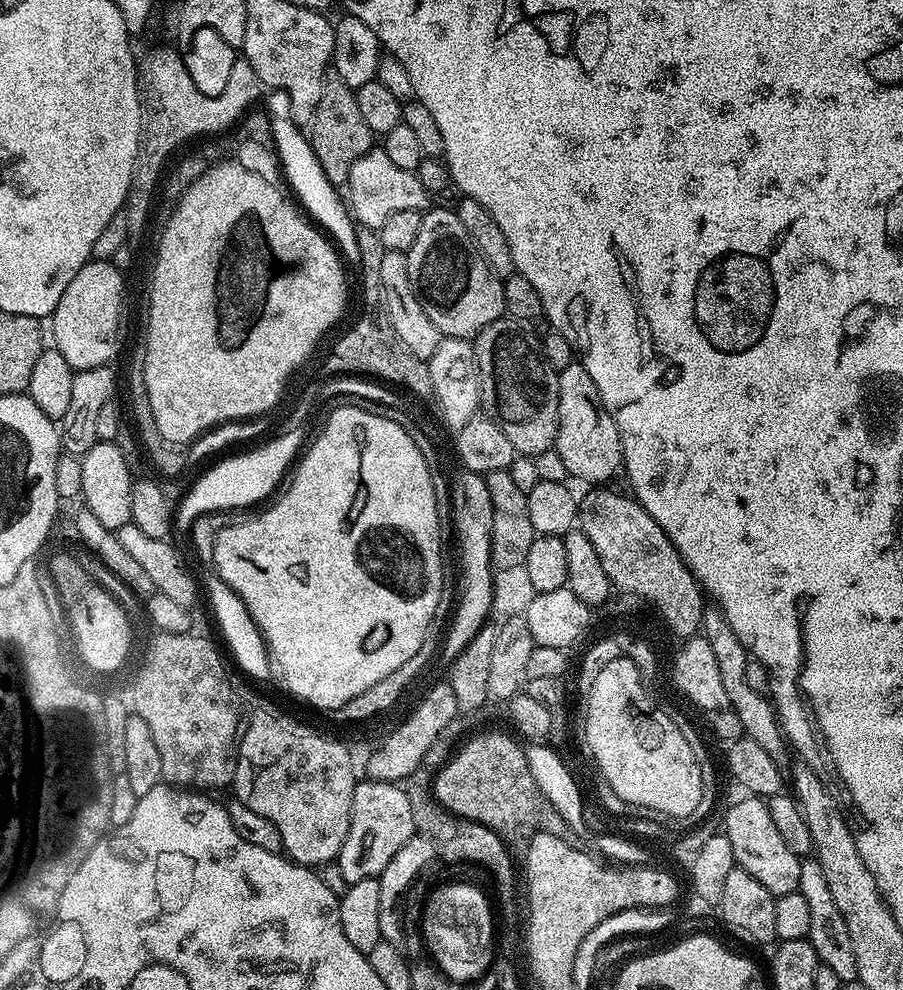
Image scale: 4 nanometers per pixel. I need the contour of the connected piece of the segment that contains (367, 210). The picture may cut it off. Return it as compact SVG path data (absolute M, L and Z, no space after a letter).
M374 146L364 152L350 166L350 174L346 185L346 203L357 225L379 230L382 222L390 218L390 214L398 214L402 210L420 212L430 204L428 191L415 172L402 170L390 158L386 158L383 147Z

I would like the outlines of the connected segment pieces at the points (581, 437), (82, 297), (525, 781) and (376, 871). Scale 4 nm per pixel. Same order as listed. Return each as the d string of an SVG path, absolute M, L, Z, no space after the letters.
M578 362L558 373L558 430L554 447L558 454L562 454L569 477L577 476L588 486L603 485L615 472L621 471L618 426L614 426L614 418L610 418L606 406L602 406L594 378L590 378Z
M90 259L87 264L82 266L82 270L78 270L78 274L74 274L70 286L66 286L66 294L62 294L62 298L58 298L58 306L50 317L50 323L52 323L50 340L62 354L62 358L66 358L66 362L70 362L70 366L76 372L113 363L112 359L116 356L116 346L118 350L118 345L122 340L122 333L116 322L118 299L120 299L120 276L116 276L112 261L96 259Z
M480 732L472 736L436 772L431 781L435 803L464 820L473 820L498 834L504 847L523 849L540 832L576 844L578 837L538 788L527 766L525 745L515 735Z
M361 779L354 790L350 830L338 857L342 877L347 884L375 880L390 866L390 858L416 832L411 817L410 798L399 783L386 780Z

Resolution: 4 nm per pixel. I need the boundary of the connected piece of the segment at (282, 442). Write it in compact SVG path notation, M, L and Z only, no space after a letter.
M292 426L289 428L292 428L289 432L284 432L281 436L274 437L269 444L264 444L261 448L254 449L253 452L244 452L241 456L232 456L229 460L224 460L221 464L214 465L189 490L188 497L181 504L178 504L179 523L181 520L184 526L188 526L196 516L204 513L244 510L250 506L247 504L256 504L263 496L269 495L268 497L271 497L277 491L276 483L280 479L282 479L281 481L285 479L286 473L293 467L298 453L306 444L304 432L300 429L303 427Z

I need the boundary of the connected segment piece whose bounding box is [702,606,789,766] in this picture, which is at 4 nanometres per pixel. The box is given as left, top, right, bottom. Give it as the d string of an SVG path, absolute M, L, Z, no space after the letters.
M705 607L702 614L702 635L706 638L706 642L710 642L710 650L718 662L718 674L722 674L722 686L726 686L728 708L734 714L738 714L738 722L742 722L745 737L758 742L758 746L762 746L762 750L766 750L766 754L770 754L770 758L774 758L776 764L787 765L789 749L786 747L786 740L782 735L773 701L768 696L757 694L747 684L746 666L750 659L748 651L742 646L742 642L738 642L738 636L734 634L734 630L730 630L730 624L726 622L720 608Z

